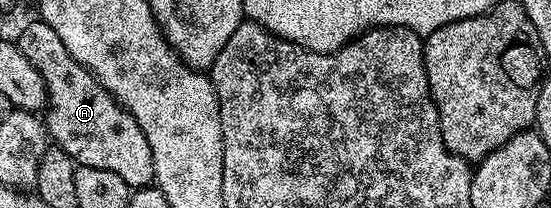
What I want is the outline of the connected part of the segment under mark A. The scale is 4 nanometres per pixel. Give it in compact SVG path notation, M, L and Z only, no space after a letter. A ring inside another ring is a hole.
M33 18L20 32L18 43L22 54L30 58L30 66L42 74L46 82L46 127L51 143L61 148L77 166L94 170L110 170L122 182L135 190L149 187L155 181L154 158L142 126L117 102L107 90L73 58L70 50L62 46L62 38L46 26L46 22Z

